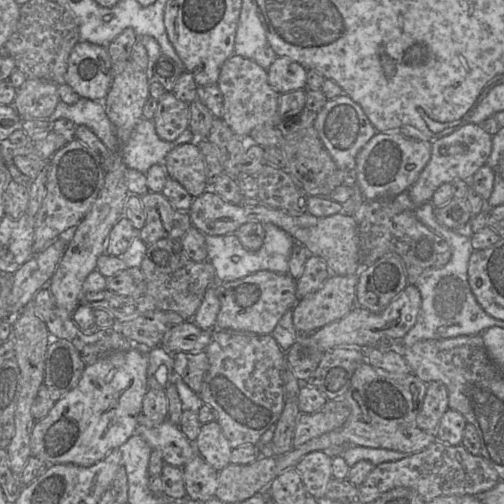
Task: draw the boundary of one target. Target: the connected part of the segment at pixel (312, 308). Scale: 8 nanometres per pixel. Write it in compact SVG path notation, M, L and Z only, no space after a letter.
M330 275L314 293L297 301L292 309L293 325L300 335L309 334L345 317L356 305L358 275Z

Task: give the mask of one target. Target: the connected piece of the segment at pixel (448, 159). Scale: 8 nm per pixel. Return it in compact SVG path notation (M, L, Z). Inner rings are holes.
M467 122L453 133L432 141L431 156L416 181L409 187L408 194L413 203L429 202L436 189L454 180L469 181L484 165L491 153L492 136L477 124Z

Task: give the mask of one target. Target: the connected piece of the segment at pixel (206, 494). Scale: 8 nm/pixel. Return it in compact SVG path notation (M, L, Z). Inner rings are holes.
M196 454L182 467L187 497L195 501L207 501L216 495L218 471Z

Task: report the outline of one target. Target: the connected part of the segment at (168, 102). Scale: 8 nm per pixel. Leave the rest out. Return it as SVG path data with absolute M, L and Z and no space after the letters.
M166 91L158 100L153 121L159 138L172 142L189 128L190 104Z

